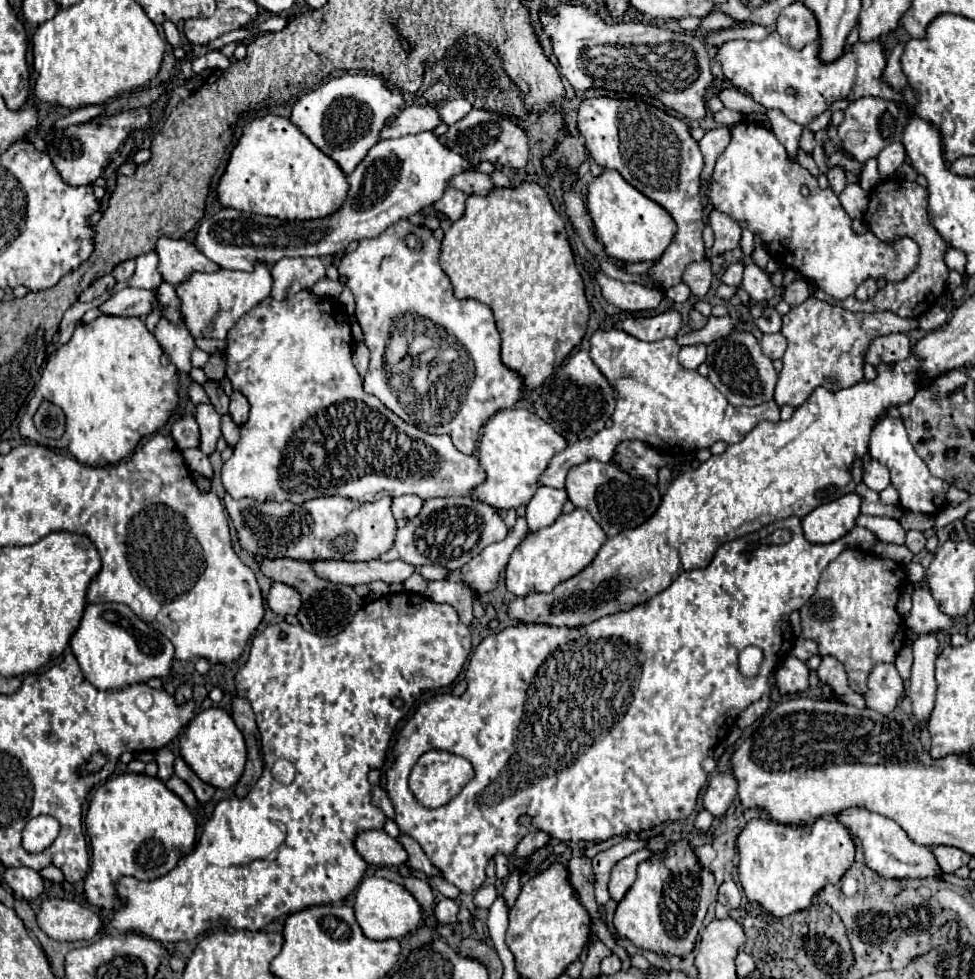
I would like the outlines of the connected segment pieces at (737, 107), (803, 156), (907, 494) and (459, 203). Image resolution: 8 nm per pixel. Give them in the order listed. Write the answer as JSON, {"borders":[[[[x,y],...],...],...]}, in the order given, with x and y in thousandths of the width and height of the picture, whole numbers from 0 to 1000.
{"borders":[[[[753,89],[741,91],[736,99],[738,99],[738,103],[743,105],[745,111],[757,113],[757,115],[761,115],[761,117],[767,117],[767,115],[784,115],[784,113],[786,113],[782,107],[777,107],[775,103],[771,103],[769,97],[761,95],[759,91],[753,91]]],[[[818,152],[818,166],[821,166],[821,171],[829,173],[835,181],[839,181],[839,179],[841,179],[841,175],[839,175],[839,171],[837,171],[835,162],[833,162],[829,156],[825,156],[823,152]]],[[[909,426],[905,430],[901,430],[896,434],[896,440],[892,444],[892,467],[896,467],[901,473],[909,475],[913,479],[913,489],[915,489],[915,495],[917,499],[921,502],[923,506],[923,518],[927,522],[935,522],[935,524],[948,524],[948,526],[958,526],[962,522],[962,516],[960,516],[960,506],[974,499],[974,495],[962,487],[958,487],[950,473],[946,471],[946,467],[937,461],[933,448],[931,448],[931,442],[929,442],[929,436],[923,428],[917,428],[917,426]]],[[[459,191],[457,193],[457,199],[449,207],[445,207],[445,211],[447,211],[447,216],[455,218],[462,226],[470,226],[476,220],[478,203],[480,203],[480,199],[476,195],[470,195],[466,191]]]]}

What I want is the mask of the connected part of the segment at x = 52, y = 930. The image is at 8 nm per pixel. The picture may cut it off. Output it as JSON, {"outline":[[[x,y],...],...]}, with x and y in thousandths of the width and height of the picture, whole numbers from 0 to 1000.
{"outline":[[[45,918],[37,931],[41,949],[57,961],[82,961],[94,959],[105,949],[105,939],[92,928],[68,920],[68,918]]]}

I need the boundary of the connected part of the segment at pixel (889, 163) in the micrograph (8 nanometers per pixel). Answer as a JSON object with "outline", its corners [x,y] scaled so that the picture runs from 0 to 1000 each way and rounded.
{"outline":[[[915,146],[911,150],[907,150],[901,158],[901,175],[903,179],[909,183],[913,179],[919,177],[919,173],[927,166],[929,162],[929,154],[925,150],[925,146]]]}

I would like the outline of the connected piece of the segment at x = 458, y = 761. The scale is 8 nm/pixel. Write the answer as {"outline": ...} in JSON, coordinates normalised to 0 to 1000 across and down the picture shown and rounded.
{"outline":[[[457,767],[435,769],[423,785],[421,806],[437,824],[453,824],[466,816],[486,794],[486,783],[476,773]]]}

